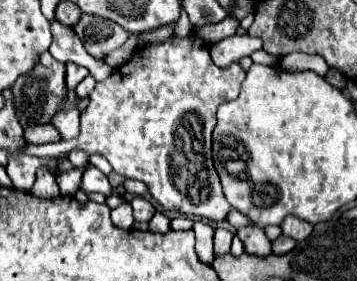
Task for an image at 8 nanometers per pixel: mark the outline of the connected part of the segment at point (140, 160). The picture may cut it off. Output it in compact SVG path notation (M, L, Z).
M172 37L166 43L148 43L134 51L132 59L118 67L118 79L98 81L90 93L88 109L80 115L80 135L70 141L48 143L48 145L28 145L24 151L28 155L46 155L46 157L68 157L70 151L80 149L86 155L100 153L108 159L114 173L126 179L144 181L150 189L150 195L168 211L180 211L194 219L206 221L224 221L232 209L222 193L218 173L212 163L212 129L216 125L216 109L224 101L238 97L240 85L246 77L246 71L240 63L232 63L226 69L220 69L212 63L208 45L198 37Z

